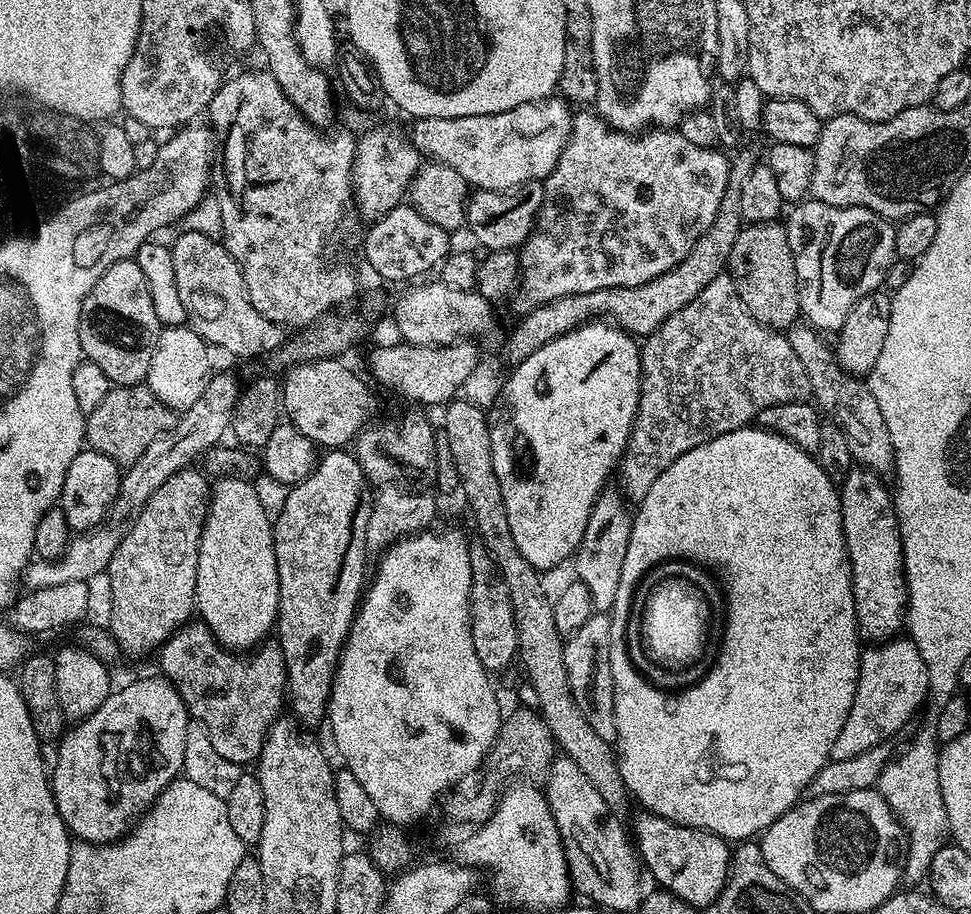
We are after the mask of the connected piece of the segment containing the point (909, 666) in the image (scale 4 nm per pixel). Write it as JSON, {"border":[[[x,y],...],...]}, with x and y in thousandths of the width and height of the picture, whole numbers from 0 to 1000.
{"border":[[[920,698],[899,704],[886,714],[886,736],[880,755],[880,768],[875,781],[859,807],[856,830],[880,829],[894,818],[913,811],[922,801],[931,796],[931,791],[942,781],[956,761],[956,734],[945,707],[937,698]]]}

